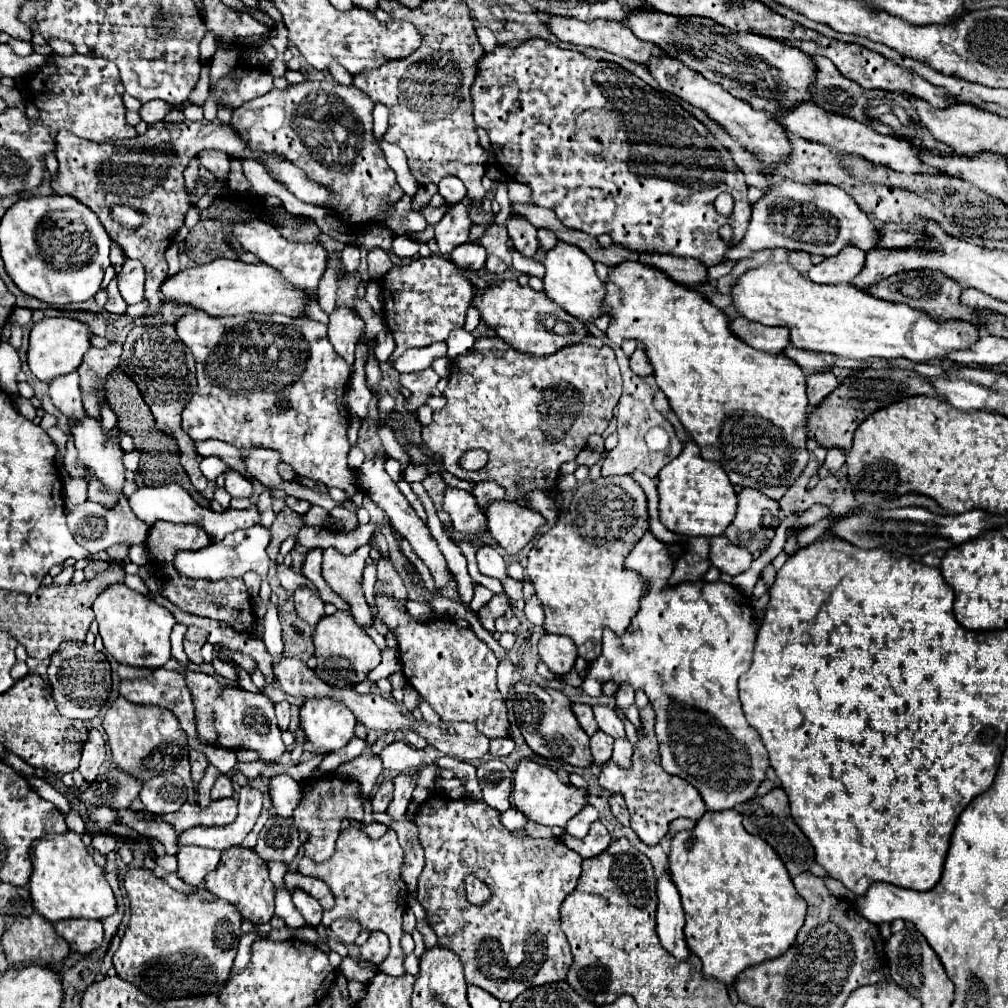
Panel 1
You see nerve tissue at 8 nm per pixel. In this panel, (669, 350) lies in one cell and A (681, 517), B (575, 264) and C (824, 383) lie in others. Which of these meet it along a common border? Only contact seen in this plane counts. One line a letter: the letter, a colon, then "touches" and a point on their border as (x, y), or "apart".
A: touches (711, 460)
B: touches (604, 293)
C: touches (806, 393)

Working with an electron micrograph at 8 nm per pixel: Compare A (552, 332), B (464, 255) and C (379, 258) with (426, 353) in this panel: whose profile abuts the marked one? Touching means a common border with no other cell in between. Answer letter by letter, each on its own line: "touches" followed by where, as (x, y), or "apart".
A: apart
B: apart
C: apart

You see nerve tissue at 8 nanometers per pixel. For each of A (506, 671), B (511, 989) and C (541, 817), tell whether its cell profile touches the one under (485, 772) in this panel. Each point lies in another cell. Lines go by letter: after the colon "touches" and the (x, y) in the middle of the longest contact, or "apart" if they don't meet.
A: apart
B: touches (491, 806)
C: touches (512, 788)

